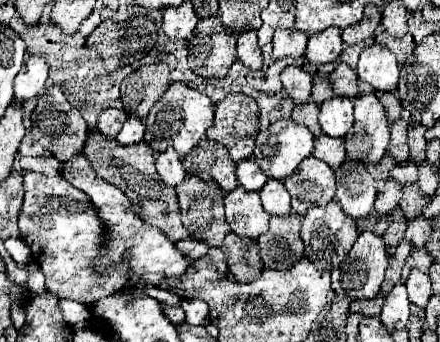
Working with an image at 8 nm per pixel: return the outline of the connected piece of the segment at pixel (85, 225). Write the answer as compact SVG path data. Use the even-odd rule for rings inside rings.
M38 172L24 174L24 204L18 216L18 228L20 238L24 238L32 250L32 260L46 276L46 288L50 294L78 300L82 304L94 304L126 284L128 266L124 262L114 264L102 278L92 274L90 262L100 254L104 228L96 218L92 202L60 174L52 178Z

